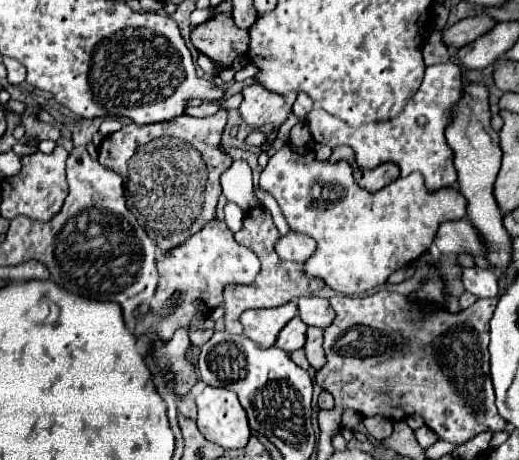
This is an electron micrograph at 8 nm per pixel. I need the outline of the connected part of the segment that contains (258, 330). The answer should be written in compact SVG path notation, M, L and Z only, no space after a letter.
M289 301L275 309L249 309L241 315L243 335L251 337L259 347L271 347L281 327L297 315L297 303Z

